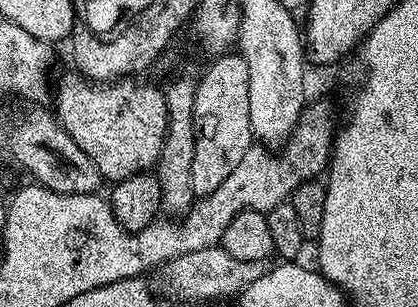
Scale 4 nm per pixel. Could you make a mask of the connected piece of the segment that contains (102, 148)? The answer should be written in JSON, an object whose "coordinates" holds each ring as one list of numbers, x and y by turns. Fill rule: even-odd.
{"coordinates":[[69,69,54,83,54,114,66,134,94,161,101,180,109,184,151,172,162,153,168,128,168,110,164,91,135,78,121,77,98,83]]}

